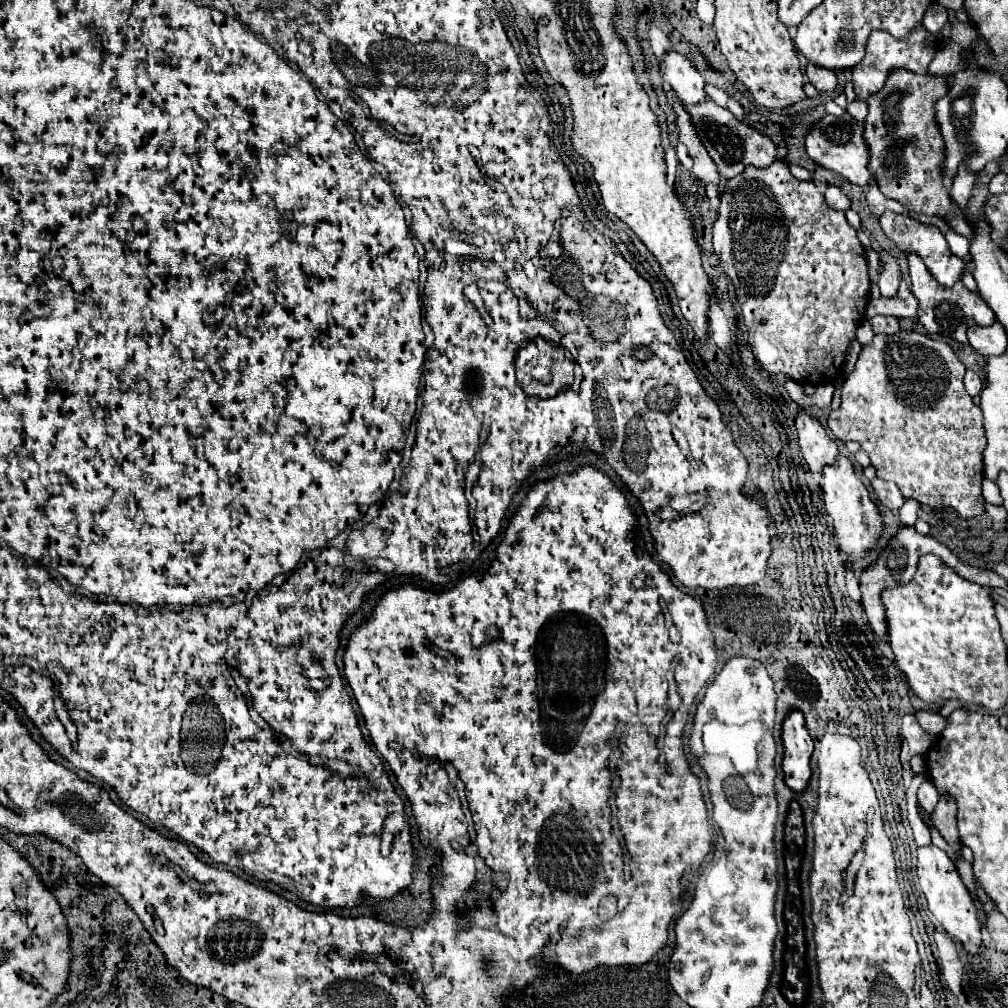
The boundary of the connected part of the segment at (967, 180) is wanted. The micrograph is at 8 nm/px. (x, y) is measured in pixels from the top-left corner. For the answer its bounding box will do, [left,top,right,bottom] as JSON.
[951,163,977,207]

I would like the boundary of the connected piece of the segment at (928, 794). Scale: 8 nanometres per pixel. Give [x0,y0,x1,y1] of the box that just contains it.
[917,781,939,813]

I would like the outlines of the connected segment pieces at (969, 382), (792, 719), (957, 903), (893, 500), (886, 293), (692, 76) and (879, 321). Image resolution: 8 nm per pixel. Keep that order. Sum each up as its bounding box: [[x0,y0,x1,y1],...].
[[965,371,983,397],[781,711,813,791],[917,845,983,955],[871,479,905,509],[879,251,901,297],[661,51,705,103],[871,315,899,335]]

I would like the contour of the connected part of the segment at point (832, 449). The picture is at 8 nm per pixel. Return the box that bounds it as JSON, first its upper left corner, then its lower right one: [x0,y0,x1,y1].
[795,413,837,473]

